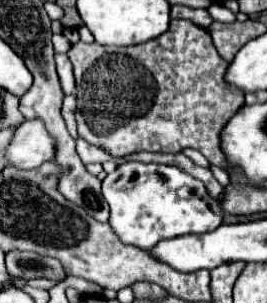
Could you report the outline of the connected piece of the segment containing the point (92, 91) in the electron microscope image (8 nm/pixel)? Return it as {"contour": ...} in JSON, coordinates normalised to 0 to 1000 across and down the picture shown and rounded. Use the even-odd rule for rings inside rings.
{"contour":[[[644,63],[622,109],[547,142],[487,155],[397,155],[375,142],[330,149],[292,135],[255,168],[255,188],[277,215],[285,254],[277,314],[292,327],[292,446],[315,465],[390,492],[427,518],[464,518],[509,498],[674,505],[689,485],[719,485],[742,492],[787,531],[787,545],[846,558],[869,604],[921,611],[906,571],[869,558],[824,498],[824,432],[846,399],[914,347],[914,307],[839,261],[854,208],[816,182],[772,96],[727,83],[704,63]]]}

